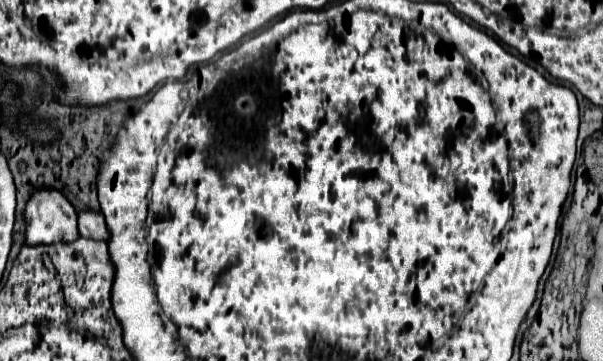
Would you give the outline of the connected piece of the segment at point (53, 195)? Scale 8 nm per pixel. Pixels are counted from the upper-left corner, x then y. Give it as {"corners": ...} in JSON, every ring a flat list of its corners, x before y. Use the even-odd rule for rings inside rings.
{"corners":[[35,188,25,204,25,244,53,244,59,240,75,240,77,210,63,192,53,188]]}

